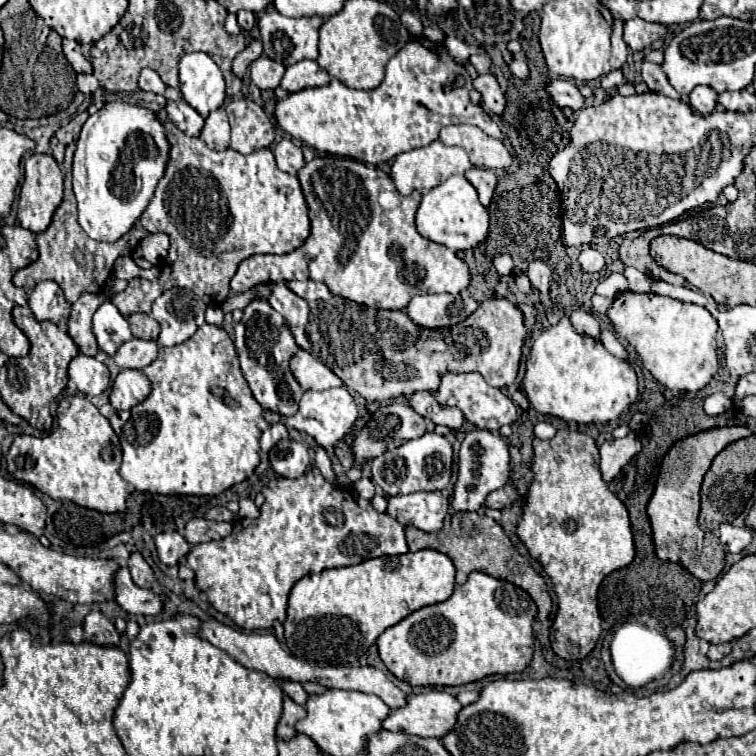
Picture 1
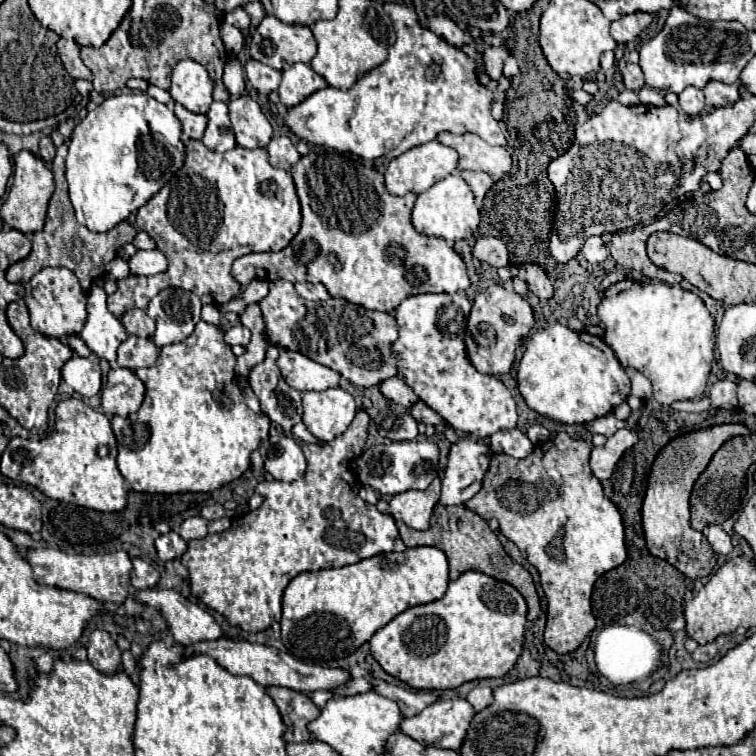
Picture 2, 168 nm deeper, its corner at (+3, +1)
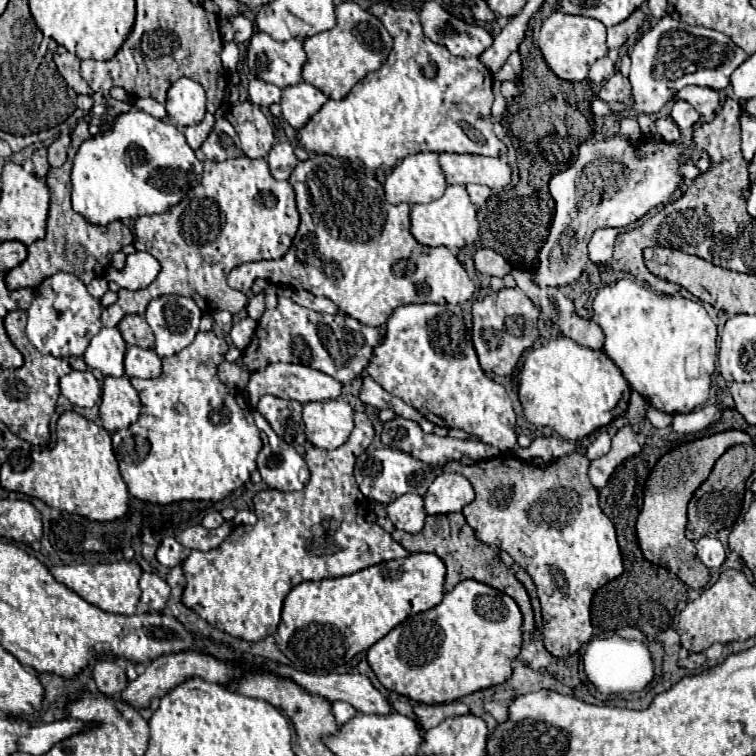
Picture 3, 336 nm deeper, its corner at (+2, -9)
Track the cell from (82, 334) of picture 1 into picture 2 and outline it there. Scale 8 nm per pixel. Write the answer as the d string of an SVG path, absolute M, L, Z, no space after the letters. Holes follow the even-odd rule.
M70 336L70 338L68 338L68 346L70 346L78 356L82 356L82 358L90 356L90 350L88 350L88 346L84 344L84 340L82 340L80 336Z

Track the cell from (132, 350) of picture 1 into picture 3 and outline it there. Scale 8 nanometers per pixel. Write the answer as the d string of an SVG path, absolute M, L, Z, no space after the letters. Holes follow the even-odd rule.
M129 346L125 352L125 376L133 378L157 378L161 374L161 358L155 350Z

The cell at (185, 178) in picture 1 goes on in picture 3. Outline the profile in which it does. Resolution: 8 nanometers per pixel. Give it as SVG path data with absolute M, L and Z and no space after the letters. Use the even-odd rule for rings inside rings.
M239 156L227 162L213 162L203 160L203 178L201 182L175 206L165 210L159 216L141 216L135 222L137 240L143 242L151 256L155 256L161 264L161 272L153 284L145 290L119 290L119 300L101 312L103 326L117 326L125 314L139 314L145 316L145 308L151 300L165 296L165 294L179 294L185 298L201 298L207 310L229 310L237 314L241 308L247 306L247 296L239 290L229 288L227 276L229 272L245 262L255 260L273 260L287 254L291 240L299 228L299 212L295 206L295 192L289 182L275 180L269 172L265 158L247 158Z

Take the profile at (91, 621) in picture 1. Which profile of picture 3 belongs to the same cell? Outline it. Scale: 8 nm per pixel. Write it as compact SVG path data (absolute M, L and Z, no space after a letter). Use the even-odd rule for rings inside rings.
M99 660L93 668L93 680L97 684L97 690L101 690L107 696L117 696L127 686L125 670L115 660Z

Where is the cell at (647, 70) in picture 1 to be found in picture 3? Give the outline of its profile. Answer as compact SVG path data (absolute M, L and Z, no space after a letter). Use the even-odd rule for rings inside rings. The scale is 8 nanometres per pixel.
M615 72L597 94L605 102L627 102L631 104L631 82L621 72Z

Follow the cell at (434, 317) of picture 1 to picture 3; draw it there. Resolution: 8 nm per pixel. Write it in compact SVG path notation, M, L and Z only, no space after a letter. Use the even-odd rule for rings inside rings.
M407 304L399 306L385 326L385 342L375 348L373 360L367 366L367 374L381 384L389 394L399 396L407 404L415 406L429 422L445 428L465 430L483 444L491 444L499 450L515 448L515 412L507 390L485 376L479 366L477 354L471 342L471 328L467 328L463 312L453 312L449 304Z

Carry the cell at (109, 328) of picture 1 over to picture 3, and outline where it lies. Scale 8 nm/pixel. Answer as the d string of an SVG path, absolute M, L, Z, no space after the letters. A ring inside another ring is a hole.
M103 326L99 334L95 334L83 354L87 366L97 368L103 376L123 376L123 356L127 344L117 328Z

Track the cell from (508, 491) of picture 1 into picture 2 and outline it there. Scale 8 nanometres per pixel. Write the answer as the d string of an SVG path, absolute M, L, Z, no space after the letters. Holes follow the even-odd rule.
M566 432L554 434L544 444L536 446L534 452L524 460L516 460L506 454L492 454L480 494L466 502L466 506L484 520L496 518L500 524L500 532L520 548L522 556L532 566L536 566L548 602L544 642L558 654L574 652L594 630L596 618L590 606L592 586L604 572L620 566L626 560L624 526L620 512L604 496L600 480L588 466L588 458L590 444L586 444L584 440L572 440Z

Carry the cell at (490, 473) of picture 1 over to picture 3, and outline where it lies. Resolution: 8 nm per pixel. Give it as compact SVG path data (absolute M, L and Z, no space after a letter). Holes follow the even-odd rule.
M443 472L429 486L425 500L427 514L451 514L461 512L475 498L471 482L463 474Z

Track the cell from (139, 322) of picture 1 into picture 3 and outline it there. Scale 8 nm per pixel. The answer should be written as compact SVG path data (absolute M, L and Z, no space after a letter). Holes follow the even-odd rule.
M125 316L119 324L117 324L119 332L123 334L123 340L131 346L139 346L139 348L153 348L153 332L149 328L149 324L145 322L145 318L141 316Z

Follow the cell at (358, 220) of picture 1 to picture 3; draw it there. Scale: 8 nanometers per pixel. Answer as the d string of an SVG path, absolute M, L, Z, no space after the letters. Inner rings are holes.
M315 156L299 162L289 178L295 196L297 210L301 214L299 230L293 238L293 246L279 260L261 260L241 264L231 270L229 286L247 294L251 284L261 278L281 288L307 290L315 296L325 296L337 304L341 312L367 326L383 326L387 318L405 304L461 304L473 296L475 284L459 264L459 260L445 248L421 246L409 232L409 204L389 204L383 194L383 186L375 176L367 176L365 168L355 170L351 162L333 156Z

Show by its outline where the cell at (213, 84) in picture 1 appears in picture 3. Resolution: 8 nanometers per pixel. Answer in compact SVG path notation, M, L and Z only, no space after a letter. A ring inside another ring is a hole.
M179 78L167 92L167 116L175 126L193 126L205 118L205 90L191 78Z

